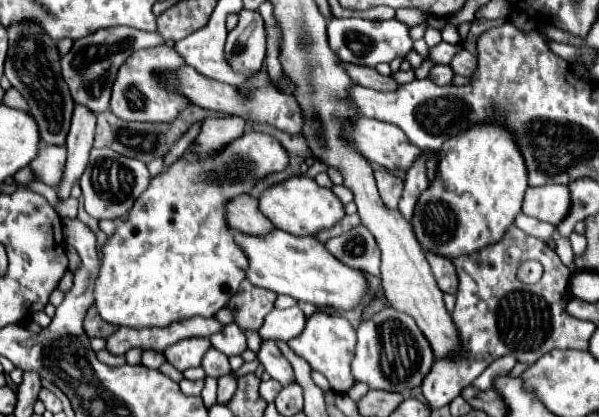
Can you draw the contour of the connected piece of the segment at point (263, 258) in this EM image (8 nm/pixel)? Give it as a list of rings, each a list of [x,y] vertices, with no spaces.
[[[230,229],[234,243],[244,251],[248,259],[246,279],[256,287],[270,289],[274,293],[284,293],[294,297],[296,301],[306,301],[316,305],[318,309],[334,307],[334,309],[352,309],[362,301],[362,295],[368,287],[364,275],[356,269],[346,267],[334,255],[330,255],[322,243],[314,237],[296,237],[286,235],[286,231],[272,229],[266,235],[246,235],[242,231]]]

